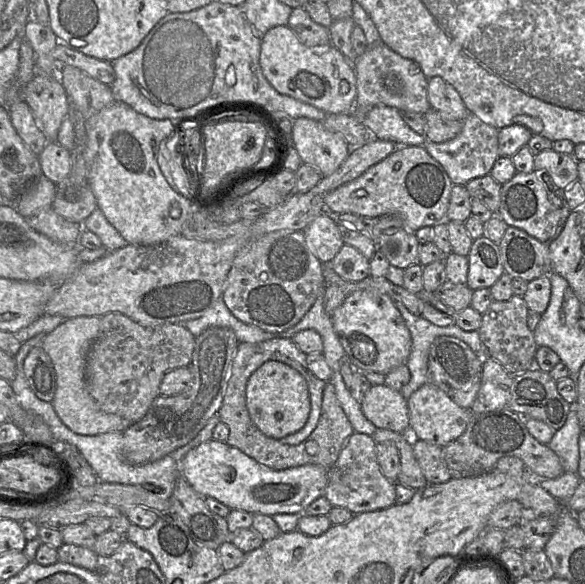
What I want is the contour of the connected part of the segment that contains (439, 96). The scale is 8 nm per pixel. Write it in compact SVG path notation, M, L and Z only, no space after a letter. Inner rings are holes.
M440 76L428 79L428 101L447 119L463 121L469 113L456 89Z

